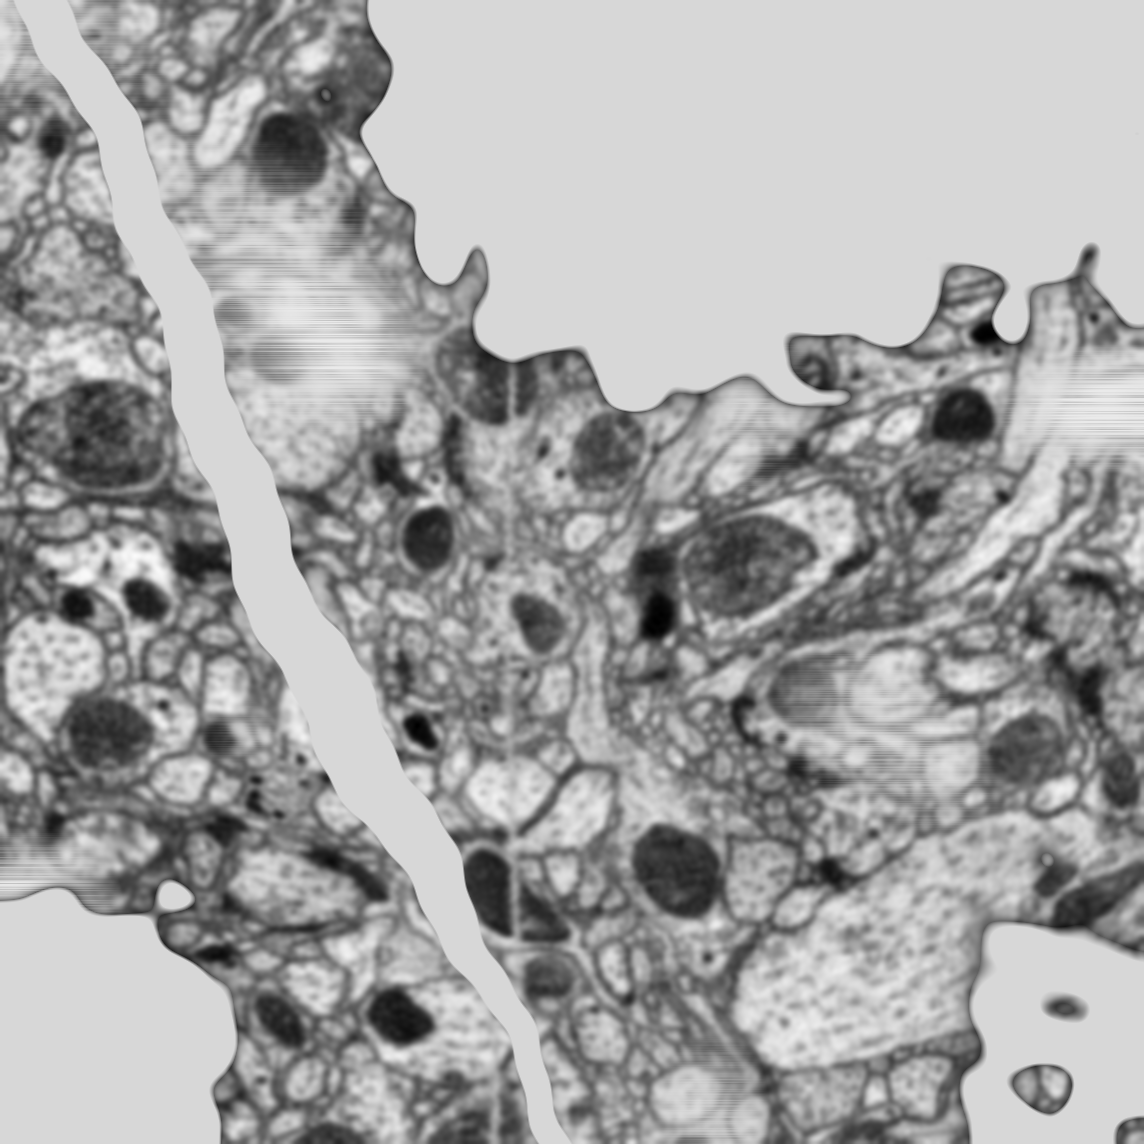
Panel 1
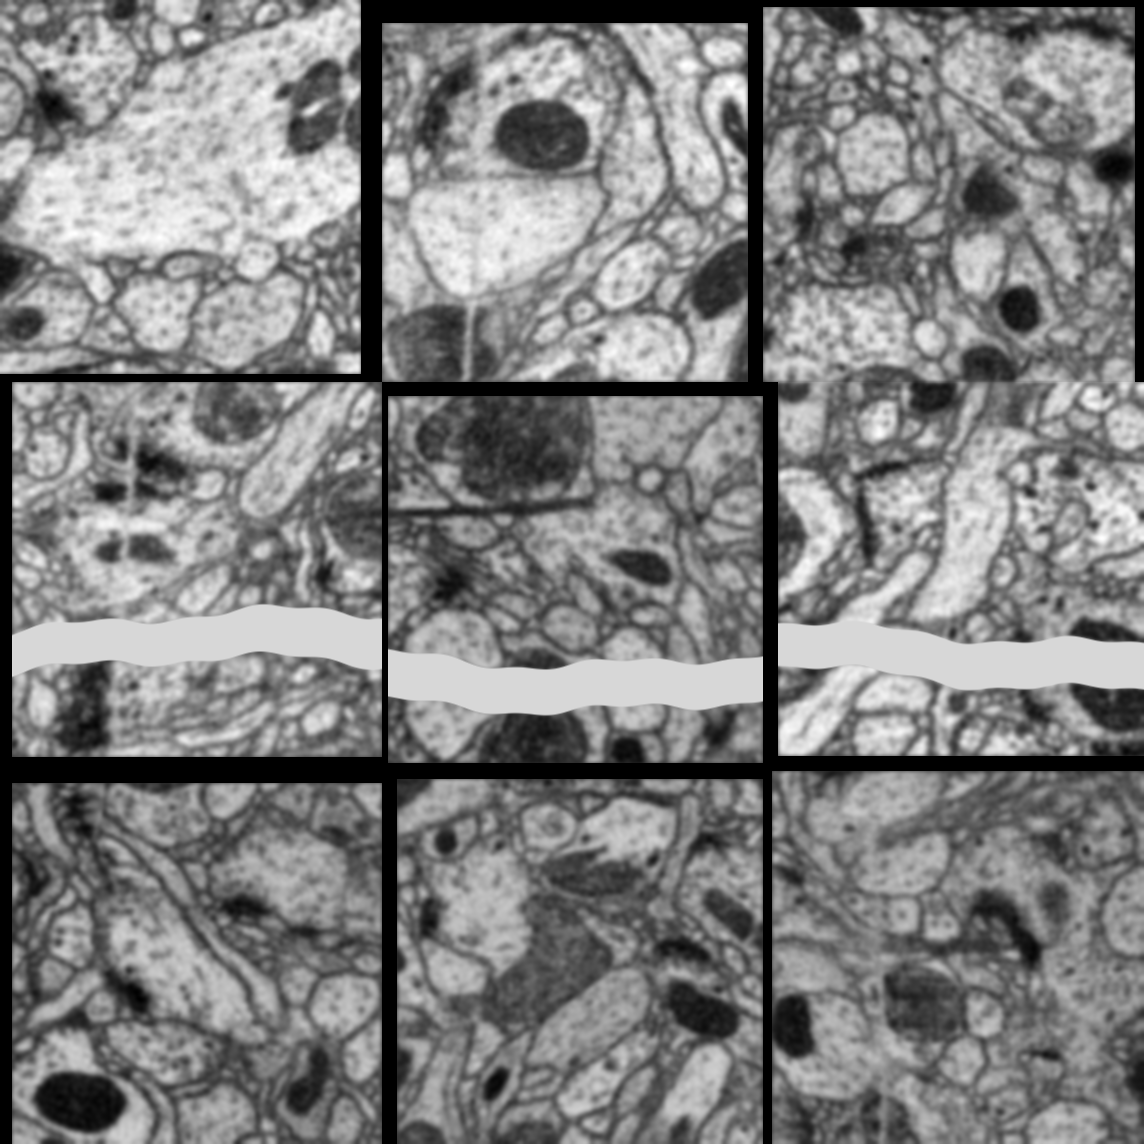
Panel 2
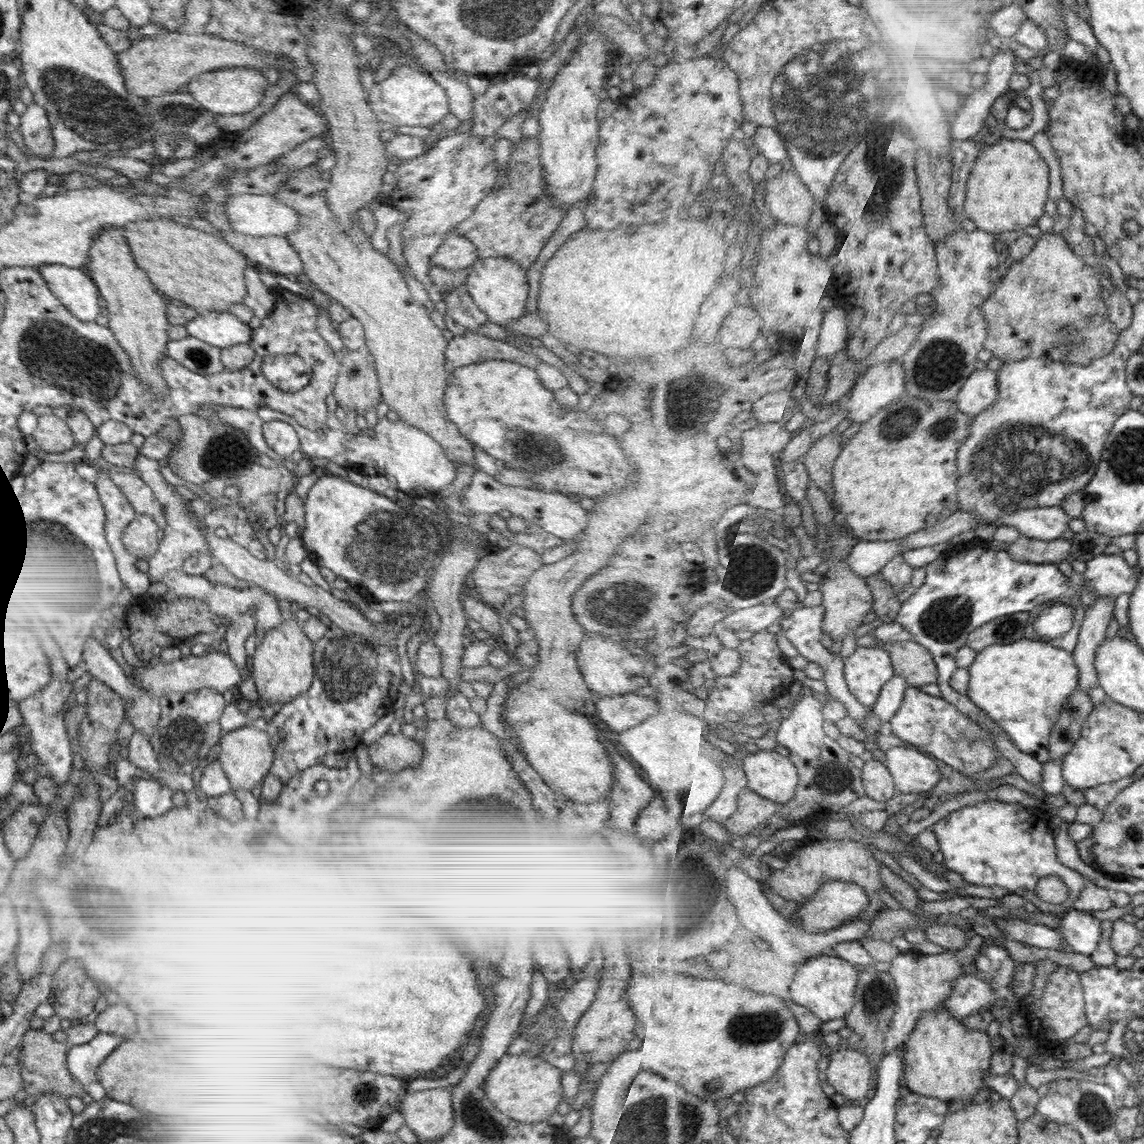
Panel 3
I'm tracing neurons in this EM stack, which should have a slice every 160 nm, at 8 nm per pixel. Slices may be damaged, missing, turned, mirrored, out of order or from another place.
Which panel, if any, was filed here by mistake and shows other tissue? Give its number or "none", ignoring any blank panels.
none

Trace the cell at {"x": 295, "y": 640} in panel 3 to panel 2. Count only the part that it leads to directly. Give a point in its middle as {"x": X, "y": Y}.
{"x": 880, "y": 742}

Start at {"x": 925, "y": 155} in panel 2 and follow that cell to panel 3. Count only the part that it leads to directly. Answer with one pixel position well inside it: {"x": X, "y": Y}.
{"x": 968, "y": 122}

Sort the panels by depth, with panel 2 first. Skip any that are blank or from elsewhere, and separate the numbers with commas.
2, 1, 3

